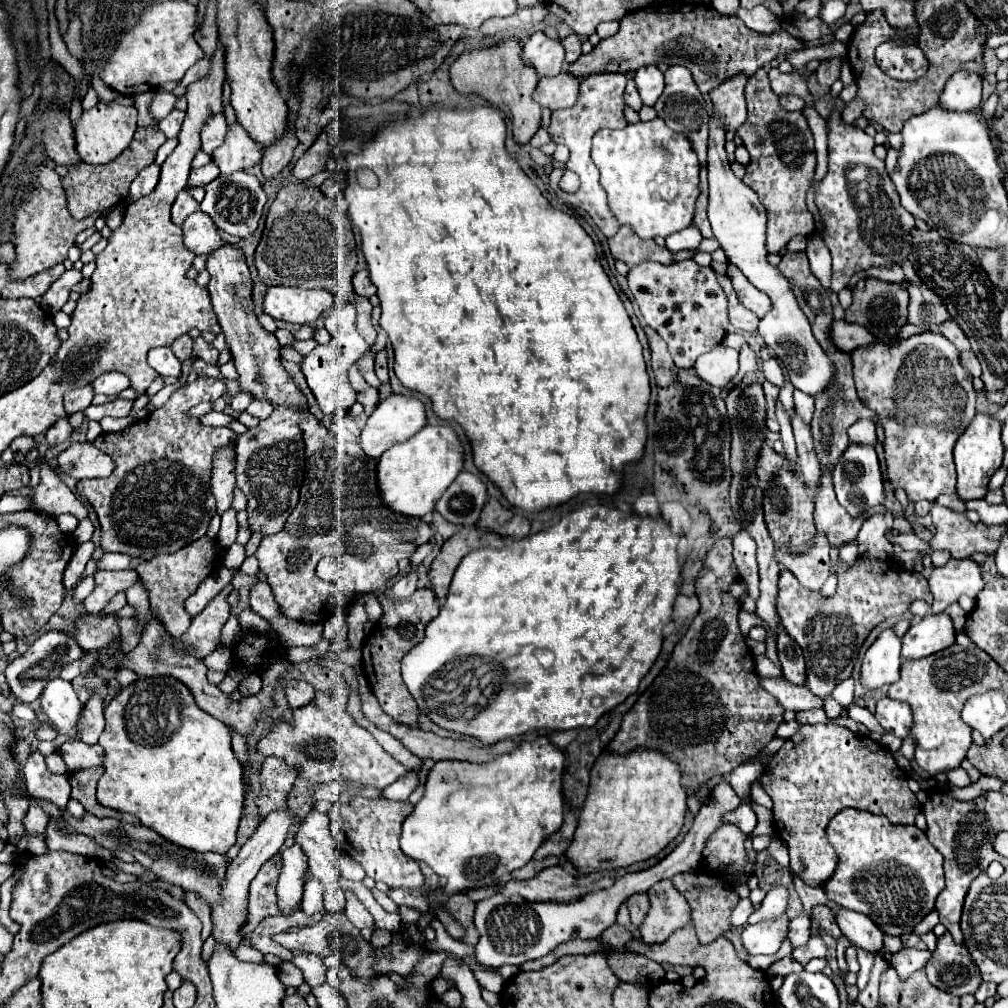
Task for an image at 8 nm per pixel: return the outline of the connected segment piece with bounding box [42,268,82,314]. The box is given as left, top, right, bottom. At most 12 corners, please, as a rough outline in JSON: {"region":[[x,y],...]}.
{"region":[[66,270],[42,296],[42,308],[58,312],[82,272]]}

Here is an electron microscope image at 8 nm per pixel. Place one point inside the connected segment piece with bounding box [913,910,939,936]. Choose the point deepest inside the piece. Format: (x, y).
(930, 920)

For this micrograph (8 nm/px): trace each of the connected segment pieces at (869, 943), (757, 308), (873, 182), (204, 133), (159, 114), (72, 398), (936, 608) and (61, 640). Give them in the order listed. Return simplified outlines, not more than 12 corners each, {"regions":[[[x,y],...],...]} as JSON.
{"regions":[[[840,908],[842,934],[866,952],[884,946],[884,932],[864,914]],[[728,266],[738,300],[758,318],[772,308],[770,298]],[[826,118],[832,292],[872,266],[902,264],[914,216],[874,138]],[[214,114],[200,130],[202,150],[212,154],[224,142],[224,114]],[[154,94],[148,110],[156,120],[166,118],[174,108],[176,96]],[[92,386],[64,394],[68,414],[86,410],[92,402]],[[970,558],[932,568],[932,614],[960,594],[976,598],[984,588],[980,566]],[[64,632],[40,636],[4,672],[16,700],[30,704],[62,666],[82,656]]]}

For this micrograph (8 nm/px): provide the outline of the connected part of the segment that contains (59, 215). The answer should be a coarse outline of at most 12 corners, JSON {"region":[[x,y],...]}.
{"region":[[38,164],[14,220],[12,278],[67,259],[86,220],[70,216],[60,176]]}

